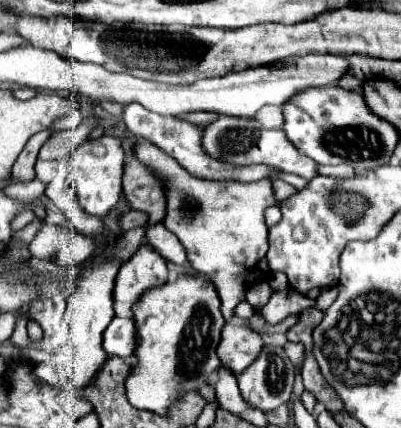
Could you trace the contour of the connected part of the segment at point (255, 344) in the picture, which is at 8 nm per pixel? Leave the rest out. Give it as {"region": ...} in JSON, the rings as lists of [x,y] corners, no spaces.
{"region":[[[227,323],[217,347],[217,357],[221,361],[221,367],[231,369],[233,375],[239,375],[257,359],[261,347],[263,339],[257,331],[251,331],[247,325]]]}

